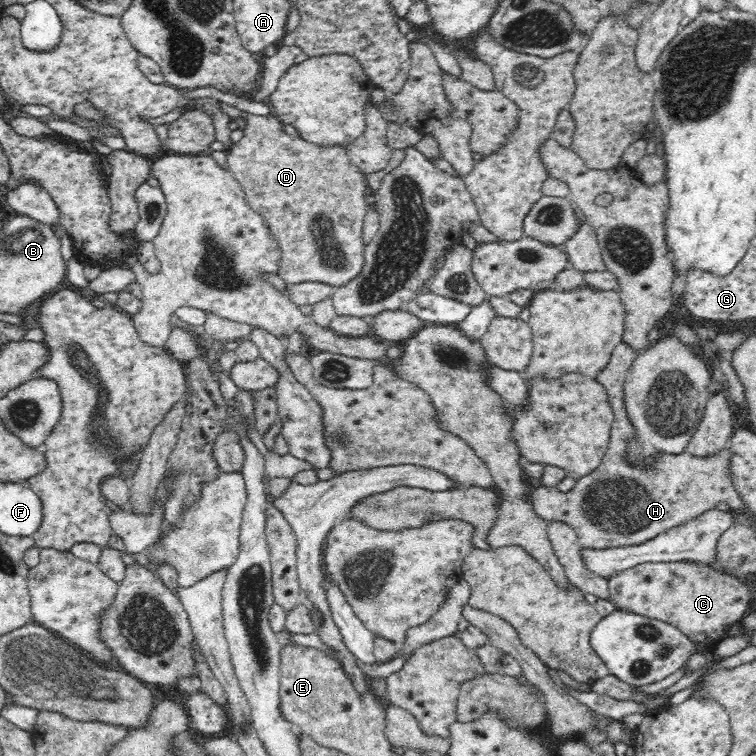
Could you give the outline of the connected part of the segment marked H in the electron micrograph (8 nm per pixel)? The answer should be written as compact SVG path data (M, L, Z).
M620 341L611 352L610 360L596 376L608 393L615 415L609 448L594 472L580 478L572 490L560 493L555 488L537 487L530 490L532 509L538 517L550 523L560 521L577 532L582 548L610 549L643 544L663 532L695 519L704 511L716 509L720 502L735 512L746 512L747 506L732 485L731 452L728 449L707 457L697 457L686 451L680 454L658 455L652 468L641 468L626 458L628 442L634 431L625 413L624 380L636 358L636 351Z

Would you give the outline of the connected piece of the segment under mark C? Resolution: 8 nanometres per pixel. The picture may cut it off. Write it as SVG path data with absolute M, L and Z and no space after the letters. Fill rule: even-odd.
M696 561L642 562L607 579L611 601L620 611L644 615L675 626L692 642L705 643L714 650L730 630L730 626L750 610L755 593L746 581L720 573Z

